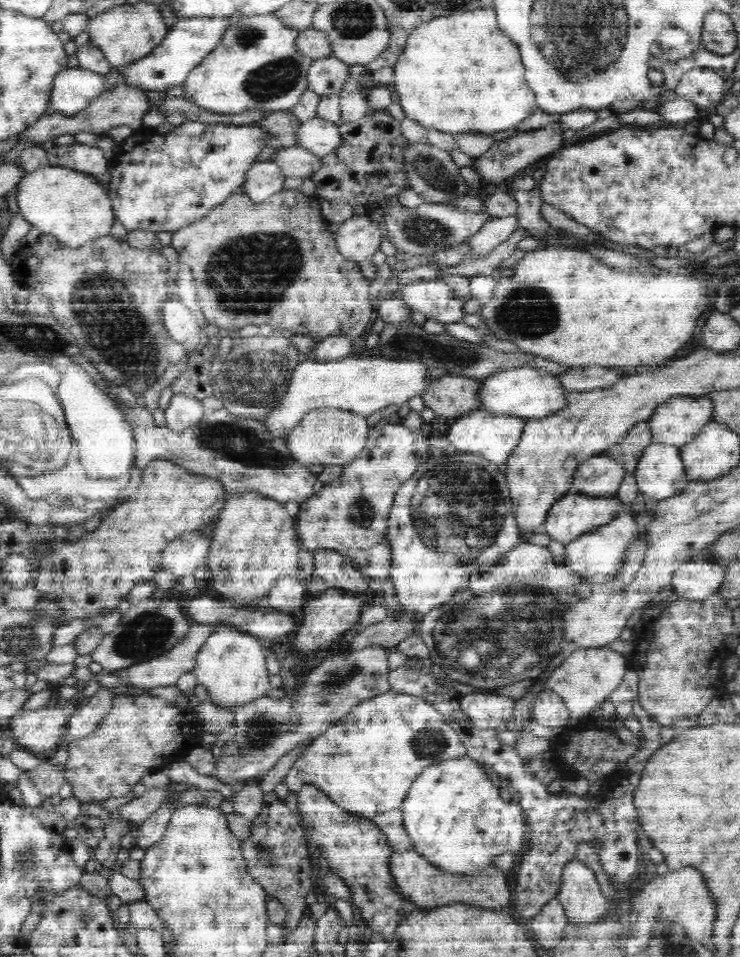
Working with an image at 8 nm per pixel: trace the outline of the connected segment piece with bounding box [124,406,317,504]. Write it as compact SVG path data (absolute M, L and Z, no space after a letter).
M134 406L124 413L132 426L135 464L140 469L154 458L169 458L188 470L221 478L230 495L256 491L282 504L300 504L314 495L317 476L310 472L308 464L298 462L286 438L276 437L264 421L234 416L226 408L206 410L201 422L176 433L166 426L155 426L152 411L142 406Z

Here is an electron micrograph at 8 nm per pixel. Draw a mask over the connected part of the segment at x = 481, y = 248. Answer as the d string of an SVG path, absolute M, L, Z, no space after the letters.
M517 213L506 216L489 216L482 222L482 228L470 240L469 256L481 257L490 253L498 244L519 227Z

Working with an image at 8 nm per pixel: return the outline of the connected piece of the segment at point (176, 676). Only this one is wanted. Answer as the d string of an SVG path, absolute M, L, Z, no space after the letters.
M192 624L187 636L174 648L149 661L119 670L119 674L141 688L176 686L180 678L193 672L197 654L212 631L206 625Z

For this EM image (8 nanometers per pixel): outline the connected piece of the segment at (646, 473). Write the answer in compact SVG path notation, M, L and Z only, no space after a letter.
M665 442L649 444L633 474L640 494L650 501L678 495L689 481L681 447Z

